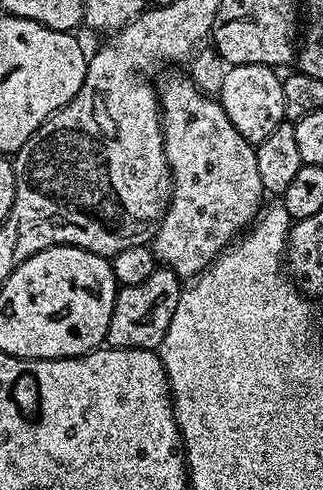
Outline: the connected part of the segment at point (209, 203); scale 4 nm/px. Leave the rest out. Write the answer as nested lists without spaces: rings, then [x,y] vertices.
[[[181,70],[166,71],[155,84],[161,105],[161,133],[165,139],[169,163],[171,195],[169,208],[151,241],[151,247],[158,261],[177,276],[196,278],[206,268],[210,268],[214,260],[256,221],[263,211],[267,193],[259,179],[259,169],[255,162],[256,147],[249,144],[247,138],[235,130],[235,126],[231,126],[231,118],[227,118],[220,99],[213,97],[212,100],[204,96],[192,76],[177,71]]]

